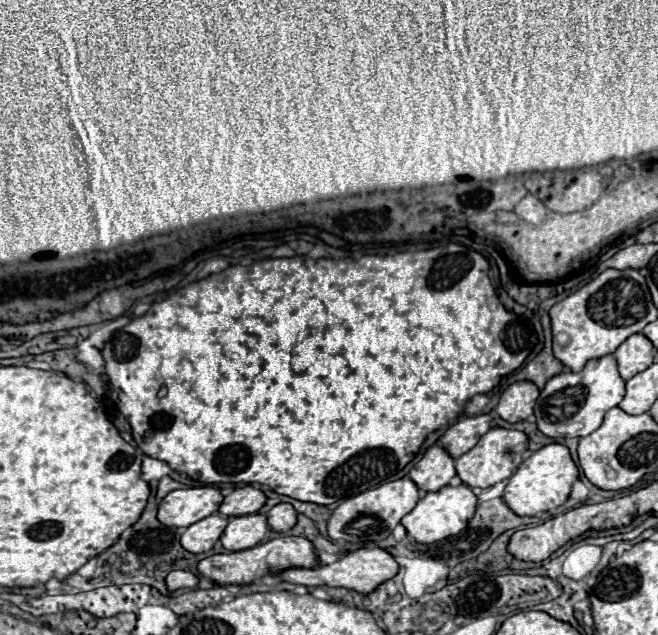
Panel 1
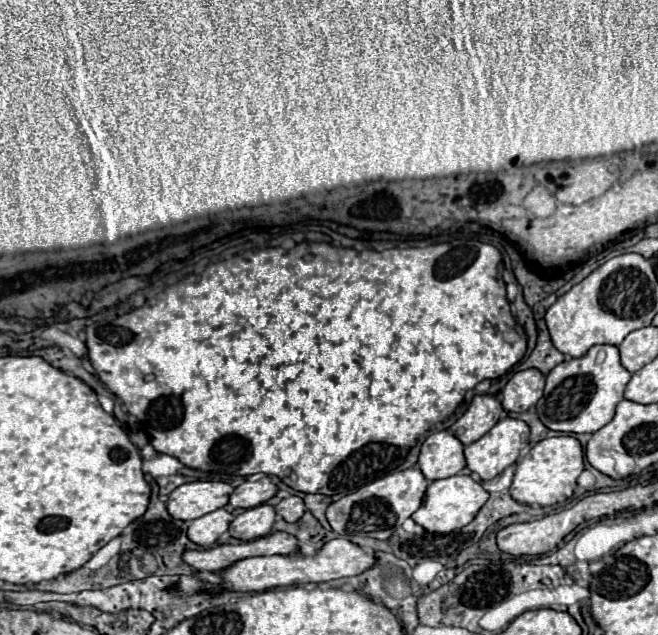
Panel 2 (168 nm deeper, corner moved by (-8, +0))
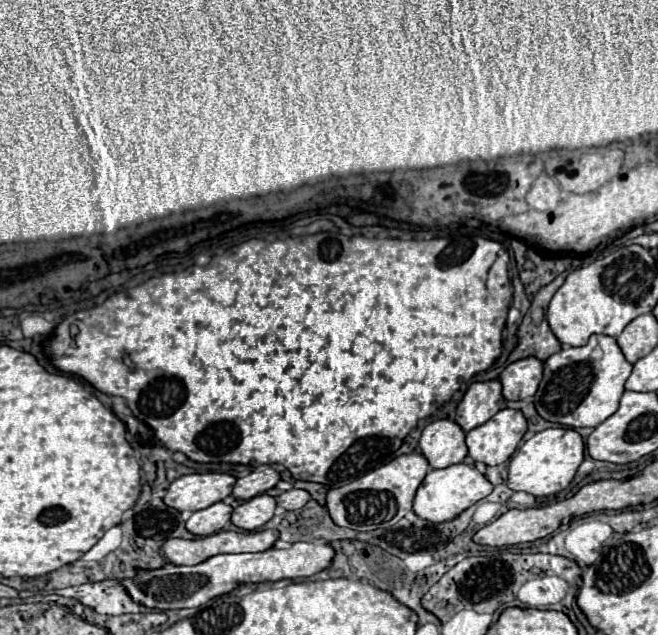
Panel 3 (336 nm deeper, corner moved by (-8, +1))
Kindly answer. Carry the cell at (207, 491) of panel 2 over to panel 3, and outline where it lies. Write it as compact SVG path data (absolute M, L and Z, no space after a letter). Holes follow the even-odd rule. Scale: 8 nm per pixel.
M192 473L178 477L164 495L164 503L176 511L200 511L224 501L236 479L226 473Z

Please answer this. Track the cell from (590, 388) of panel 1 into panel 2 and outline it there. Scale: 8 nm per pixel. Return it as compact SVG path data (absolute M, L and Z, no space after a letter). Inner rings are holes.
M596 344L586 356L564 360L548 372L544 396L536 404L536 414L550 430L594 434L614 418L616 404L624 398L622 394L630 376L632 374L620 364L616 346Z

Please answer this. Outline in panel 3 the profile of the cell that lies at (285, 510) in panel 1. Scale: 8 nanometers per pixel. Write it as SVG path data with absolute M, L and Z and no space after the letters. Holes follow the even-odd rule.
M292 489L292 491L286 491L282 493L280 497L276 497L276 503L278 507L286 509L286 511L298 511L302 509L306 503L310 501L310 495L302 489Z

